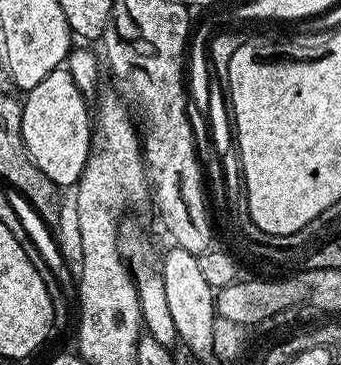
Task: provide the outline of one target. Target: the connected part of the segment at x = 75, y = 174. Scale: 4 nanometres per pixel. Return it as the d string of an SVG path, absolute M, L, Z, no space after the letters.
M59 67L36 87L32 87L22 101L22 138L30 158L60 187L77 186L86 160L90 154L90 138L92 136L92 109L88 99L76 87L76 79L72 79L69 68Z

